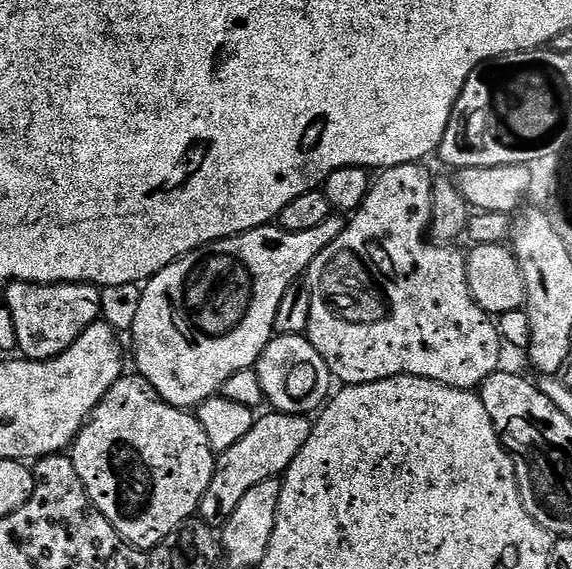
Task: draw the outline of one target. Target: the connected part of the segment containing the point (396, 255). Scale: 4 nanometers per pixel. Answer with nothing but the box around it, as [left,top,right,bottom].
[305,162,505,391]

